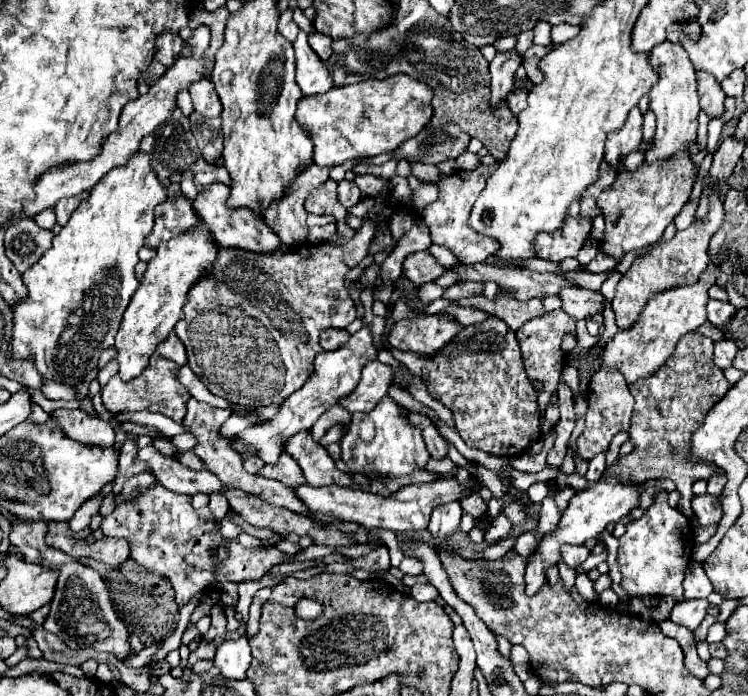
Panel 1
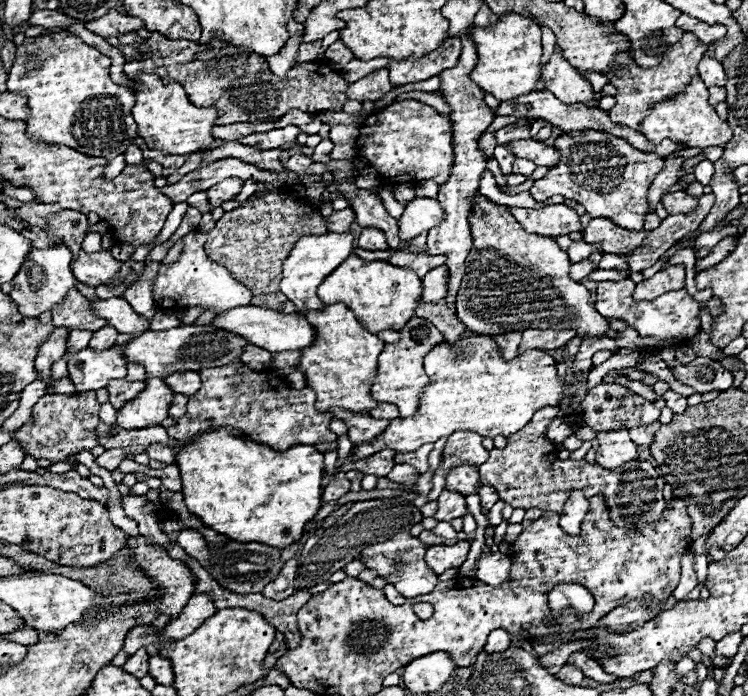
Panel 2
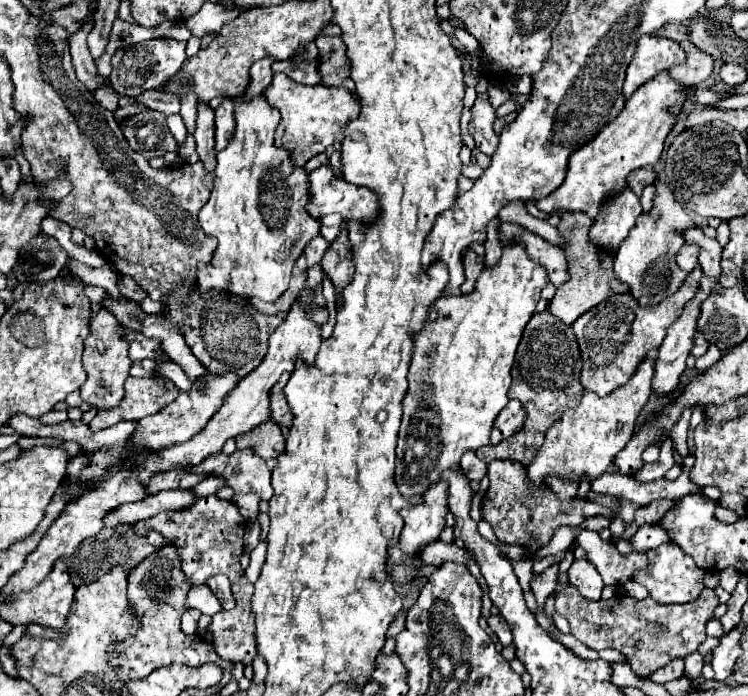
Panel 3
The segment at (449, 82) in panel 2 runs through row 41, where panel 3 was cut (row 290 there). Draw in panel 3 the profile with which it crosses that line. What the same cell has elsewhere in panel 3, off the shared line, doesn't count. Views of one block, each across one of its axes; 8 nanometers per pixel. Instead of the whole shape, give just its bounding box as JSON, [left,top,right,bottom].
[462,250,484,294]

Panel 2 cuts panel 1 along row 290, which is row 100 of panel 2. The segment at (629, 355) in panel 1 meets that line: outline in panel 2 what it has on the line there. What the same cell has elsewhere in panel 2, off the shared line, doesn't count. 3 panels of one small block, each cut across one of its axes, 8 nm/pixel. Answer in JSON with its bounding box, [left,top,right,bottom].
[638,78,732,148]

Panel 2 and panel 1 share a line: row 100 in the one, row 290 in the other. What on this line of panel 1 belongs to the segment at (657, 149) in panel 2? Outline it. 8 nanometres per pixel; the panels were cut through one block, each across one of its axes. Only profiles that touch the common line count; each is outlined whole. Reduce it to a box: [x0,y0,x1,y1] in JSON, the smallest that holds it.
[452,264,578,300]

